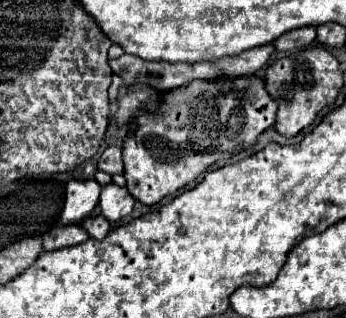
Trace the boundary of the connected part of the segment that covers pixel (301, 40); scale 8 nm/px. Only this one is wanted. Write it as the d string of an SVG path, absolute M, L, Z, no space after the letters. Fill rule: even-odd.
M301 27L295 31L283 33L279 39L275 39L277 51L289 51L289 49L303 49L315 41L315 29L313 27Z

